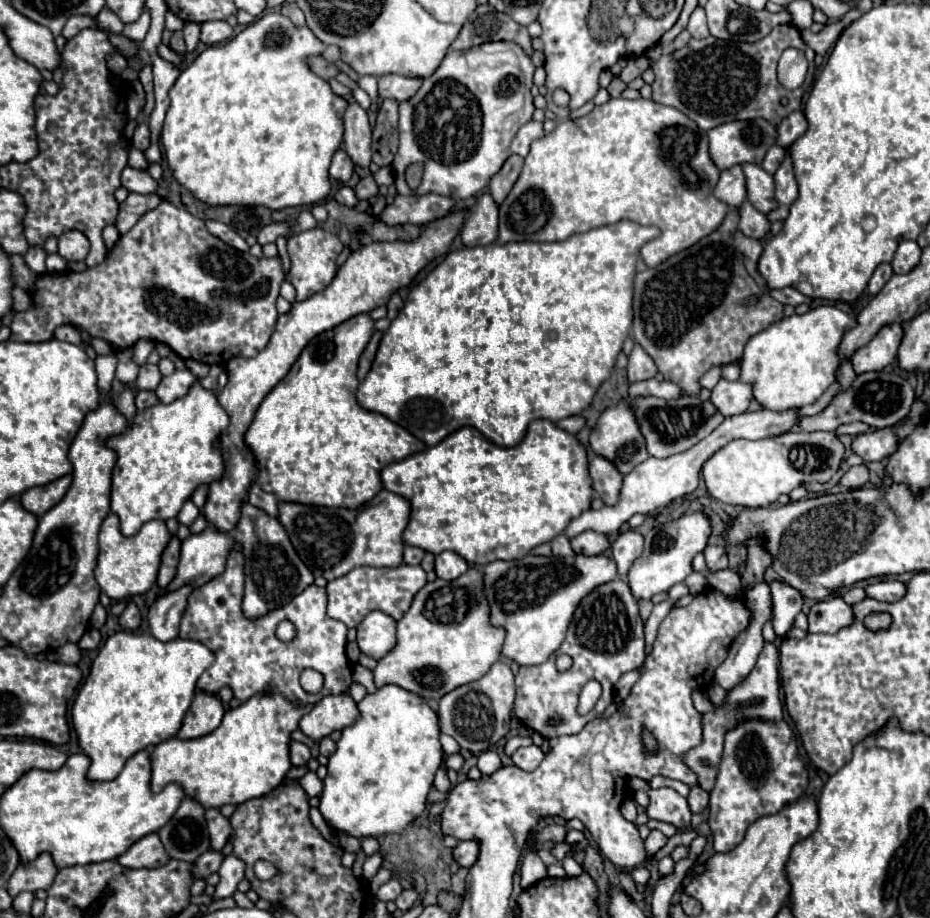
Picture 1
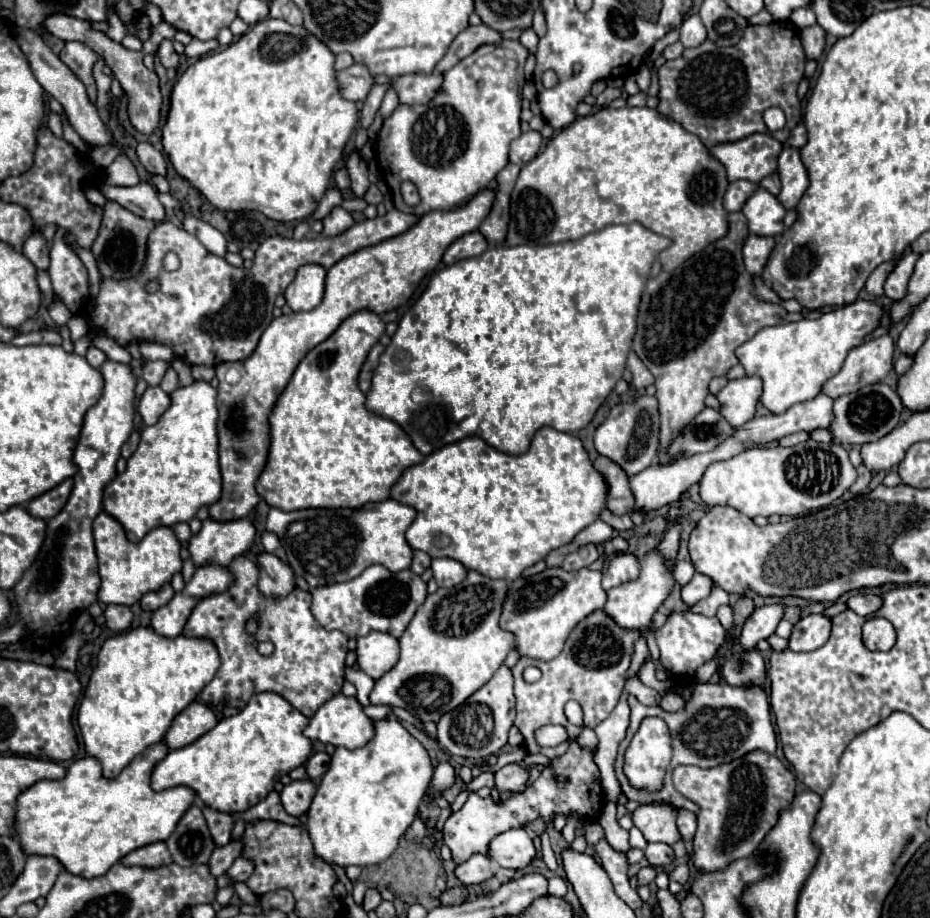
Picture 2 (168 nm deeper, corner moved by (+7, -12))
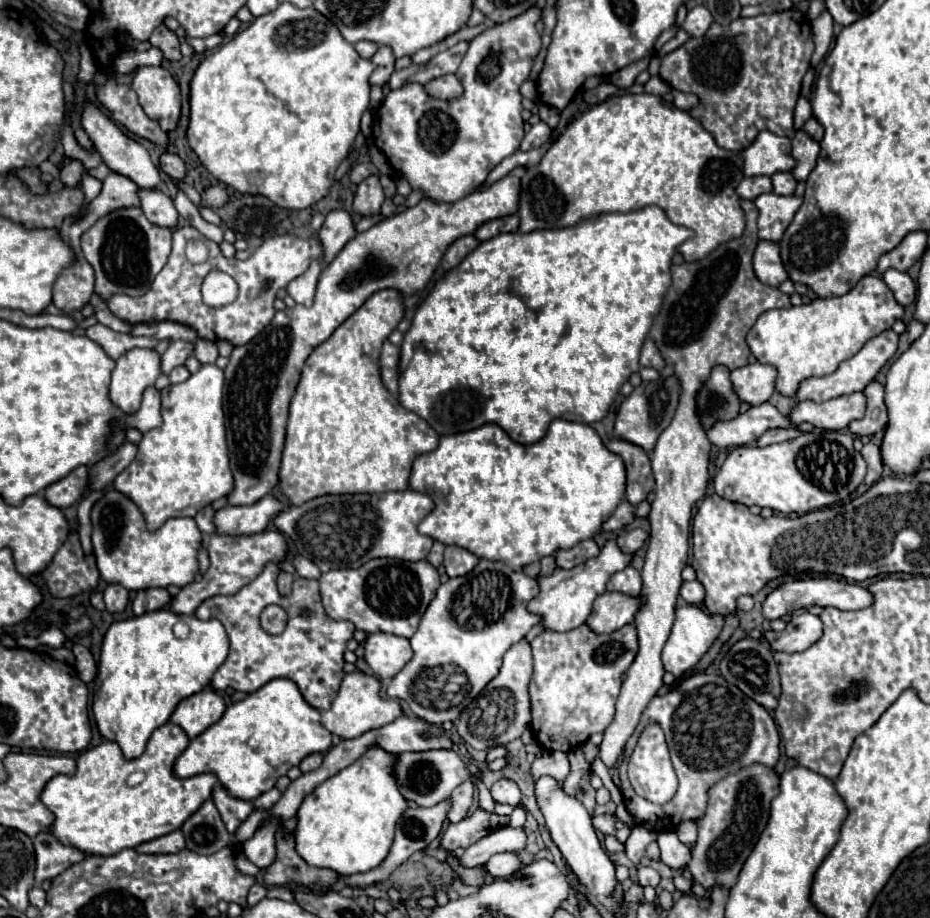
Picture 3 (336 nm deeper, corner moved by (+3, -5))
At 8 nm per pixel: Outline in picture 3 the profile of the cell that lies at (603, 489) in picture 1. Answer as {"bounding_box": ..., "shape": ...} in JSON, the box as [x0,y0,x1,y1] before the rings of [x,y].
{"bounding_box":[606,439,654,505],"shape":[[[612,439],[606,447],[622,457],[626,465],[626,501],[638,505],[646,499],[654,485],[650,457],[640,447],[634,447],[632,443],[626,443],[622,439]]]}

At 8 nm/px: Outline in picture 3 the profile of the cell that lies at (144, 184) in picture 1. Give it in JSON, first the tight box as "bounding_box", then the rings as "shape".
{"bounding_box":[138,189,178,229],"shape":[[[138,189],[140,197],[140,207],[144,215],[152,221],[158,223],[160,227],[170,227],[174,229],[178,225],[178,211],[174,207],[174,201],[164,195],[160,189]]]}

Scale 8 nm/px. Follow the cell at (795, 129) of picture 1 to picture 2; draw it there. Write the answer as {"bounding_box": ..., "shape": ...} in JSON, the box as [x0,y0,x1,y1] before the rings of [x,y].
{"bounding_box":[786,124,808,148],"shape":[[[798,124],[798,126],[792,130],[792,134],[790,134],[790,138],[788,138],[786,146],[802,148],[806,142],[808,142],[808,136],[806,136],[806,126],[804,126],[804,124]]]}

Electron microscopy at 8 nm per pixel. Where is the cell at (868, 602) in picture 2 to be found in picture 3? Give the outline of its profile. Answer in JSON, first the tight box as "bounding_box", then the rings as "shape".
{"bounding_box":[762,579,874,621],"shape":[[[800,579],[800,581],[790,581],[780,585],[778,589],[774,589],[766,601],[762,603],[762,615],[768,621],[780,619],[792,611],[798,609],[808,609],[812,605],[820,605],[820,607],[836,607],[836,609],[844,609],[844,611],[854,611],[854,609],[864,609],[870,607],[874,603],[874,595],[862,587],[862,585],[852,585],[844,579]]]}

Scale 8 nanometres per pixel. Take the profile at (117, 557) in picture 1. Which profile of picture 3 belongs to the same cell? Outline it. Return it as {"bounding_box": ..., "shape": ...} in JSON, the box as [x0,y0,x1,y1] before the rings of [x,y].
{"bounding_box":[92,487,202,591],"shape":[[[108,487],[104,497],[92,507],[92,527],[96,563],[106,583],[118,583],[128,591],[138,591],[168,585],[186,587],[194,581],[194,573],[198,571],[198,547],[202,543],[202,533],[194,519],[168,519],[160,529],[150,533],[138,507],[126,495]]]}

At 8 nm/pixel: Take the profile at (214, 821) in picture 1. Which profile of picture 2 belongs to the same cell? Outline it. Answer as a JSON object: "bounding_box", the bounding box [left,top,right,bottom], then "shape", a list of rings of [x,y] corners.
{"bounding_box":[202,806,234,846],"shape":[[[202,806],[202,812],[204,812],[204,818],[208,822],[208,828],[210,828],[210,834],[216,842],[216,846],[228,844],[232,828],[234,828],[232,814],[222,814],[218,810],[210,810],[210,806]]]}

